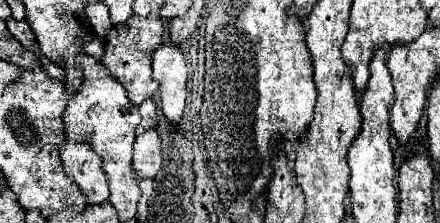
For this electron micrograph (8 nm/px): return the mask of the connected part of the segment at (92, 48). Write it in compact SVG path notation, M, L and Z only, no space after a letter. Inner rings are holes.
M96 37L90 39L90 41L86 41L86 43L82 43L82 49L84 49L84 53L96 57L98 61L104 57L104 47L102 47L102 43Z

